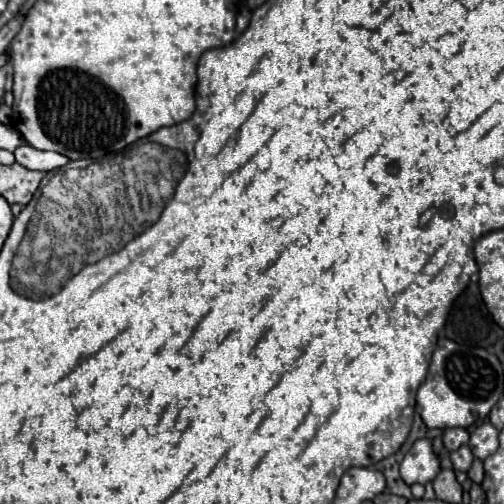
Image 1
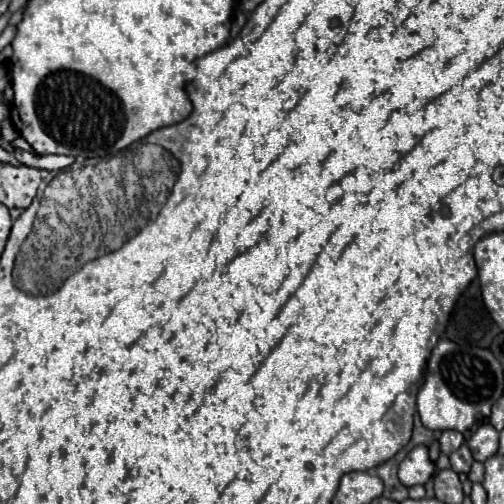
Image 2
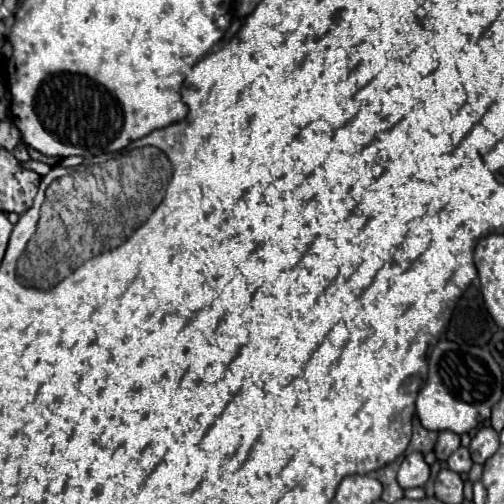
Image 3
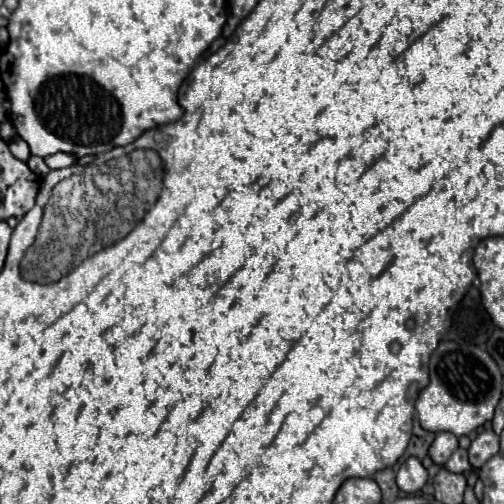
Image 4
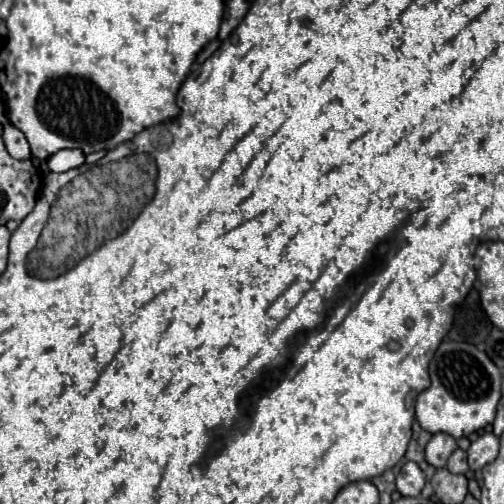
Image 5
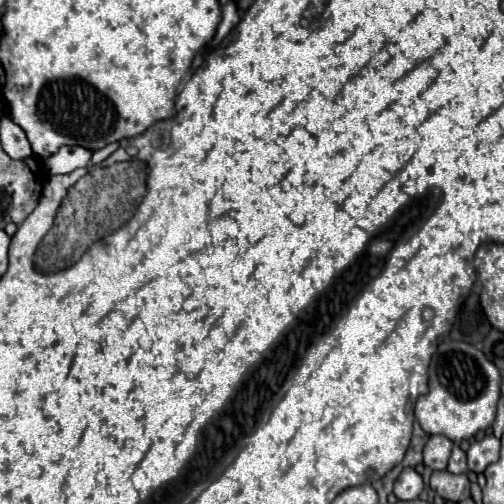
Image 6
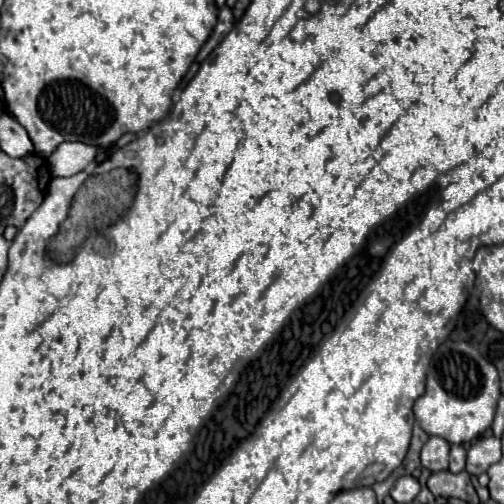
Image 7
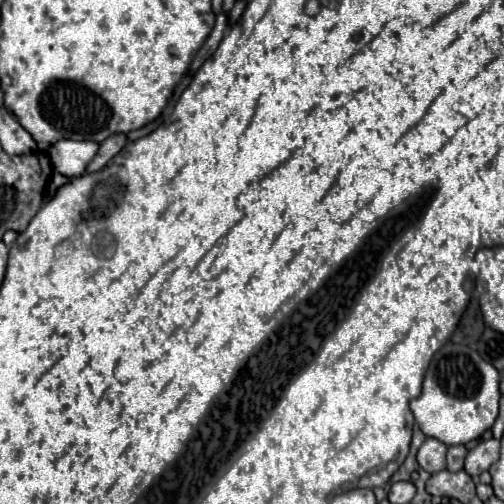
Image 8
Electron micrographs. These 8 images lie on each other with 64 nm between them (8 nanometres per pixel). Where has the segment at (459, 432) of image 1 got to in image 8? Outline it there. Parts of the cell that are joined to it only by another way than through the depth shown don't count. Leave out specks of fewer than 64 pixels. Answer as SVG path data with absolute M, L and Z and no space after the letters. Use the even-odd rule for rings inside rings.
M428 438L418 450L418 464L430 474L440 472L446 468L446 450L446 444L442 444L436 438Z

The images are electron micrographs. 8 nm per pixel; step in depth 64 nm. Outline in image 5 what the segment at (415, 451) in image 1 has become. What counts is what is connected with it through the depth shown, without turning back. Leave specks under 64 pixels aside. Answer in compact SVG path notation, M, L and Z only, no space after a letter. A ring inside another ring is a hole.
M406 462L396 476L396 488L402 496L420 496L426 476L416 462Z

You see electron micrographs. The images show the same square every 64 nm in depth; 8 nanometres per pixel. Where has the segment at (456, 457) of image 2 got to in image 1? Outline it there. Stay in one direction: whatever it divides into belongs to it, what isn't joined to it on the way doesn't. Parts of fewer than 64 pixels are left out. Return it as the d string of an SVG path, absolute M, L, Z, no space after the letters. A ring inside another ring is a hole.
M460 446L456 452L450 454L450 458L452 458L454 468L462 470L462 472L468 472L468 468L470 468L470 464L474 460L474 456L472 456L472 452L470 452L468 446Z

